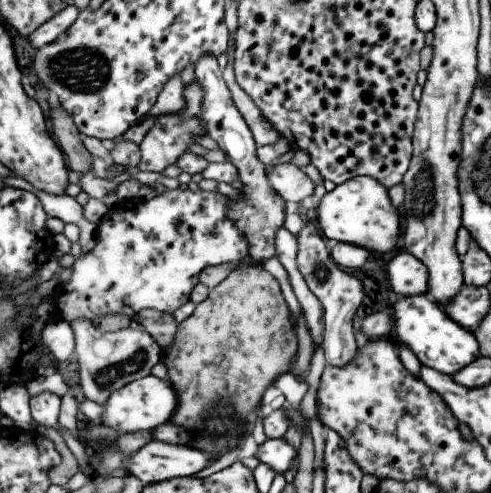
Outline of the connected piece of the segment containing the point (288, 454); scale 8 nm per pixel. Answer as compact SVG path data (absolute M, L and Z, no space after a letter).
M268 439L258 445L257 453L254 456L277 473L283 473L291 467L297 454L297 449L287 440Z

